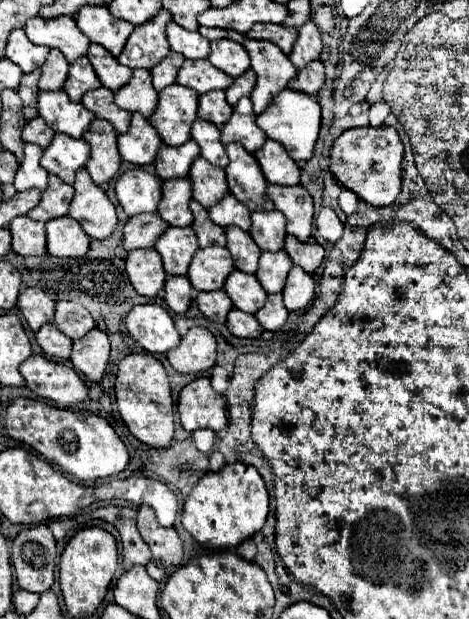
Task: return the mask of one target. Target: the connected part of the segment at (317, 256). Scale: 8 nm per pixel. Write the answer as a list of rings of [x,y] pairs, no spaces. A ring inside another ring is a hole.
[[[285,236],[285,248],[283,248],[287,254],[289,254],[289,258],[293,260],[293,264],[297,264],[297,266],[301,266],[307,274],[311,274],[311,272],[315,272],[319,266],[321,266],[321,262],[323,262],[323,256],[325,256],[325,250],[323,250],[323,246],[319,246],[319,244],[301,244],[295,236]]]

